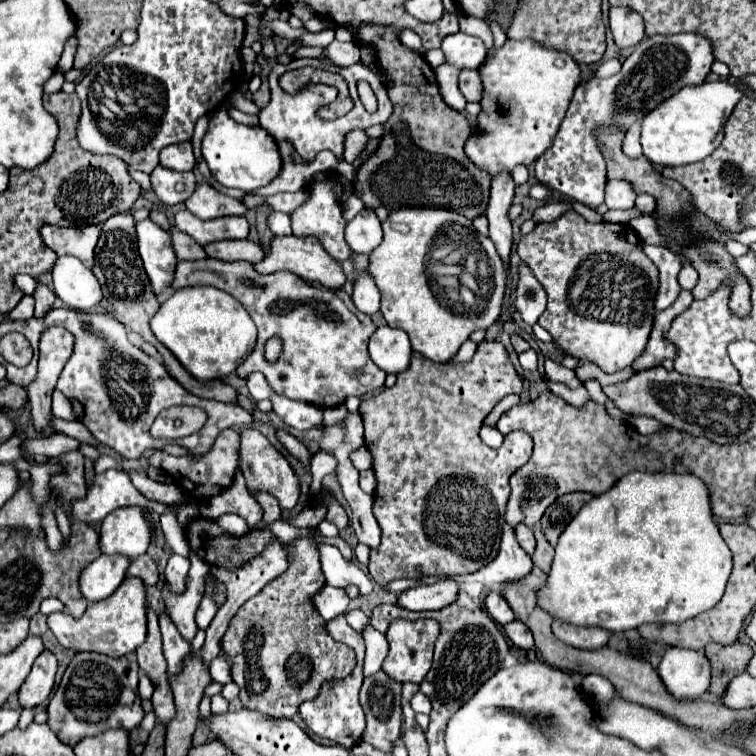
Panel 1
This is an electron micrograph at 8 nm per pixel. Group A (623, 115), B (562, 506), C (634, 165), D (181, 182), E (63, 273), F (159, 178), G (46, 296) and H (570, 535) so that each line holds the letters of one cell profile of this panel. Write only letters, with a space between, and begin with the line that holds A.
A
B
C
D F
E
G
H

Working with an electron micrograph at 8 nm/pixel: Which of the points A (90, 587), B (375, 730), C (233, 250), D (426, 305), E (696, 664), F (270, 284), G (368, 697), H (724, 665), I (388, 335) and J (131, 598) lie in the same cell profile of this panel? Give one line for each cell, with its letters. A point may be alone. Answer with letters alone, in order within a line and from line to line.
A
B G
C
D
E
F
H
I
J

